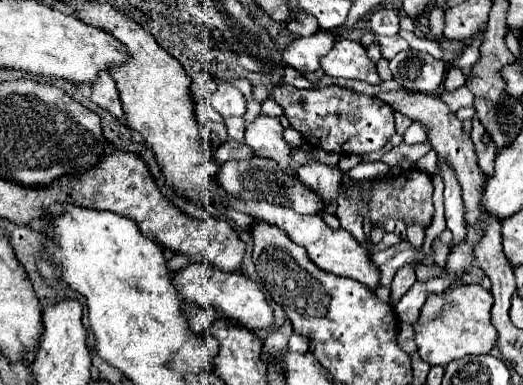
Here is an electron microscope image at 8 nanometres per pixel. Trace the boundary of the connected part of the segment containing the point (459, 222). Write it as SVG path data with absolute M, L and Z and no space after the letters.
M438 162L442 180L444 180L444 216L446 216L446 228L452 232L452 244L460 244L466 240L466 220L462 210L462 198L460 198L460 186L454 178L454 172L446 166L446 162Z

